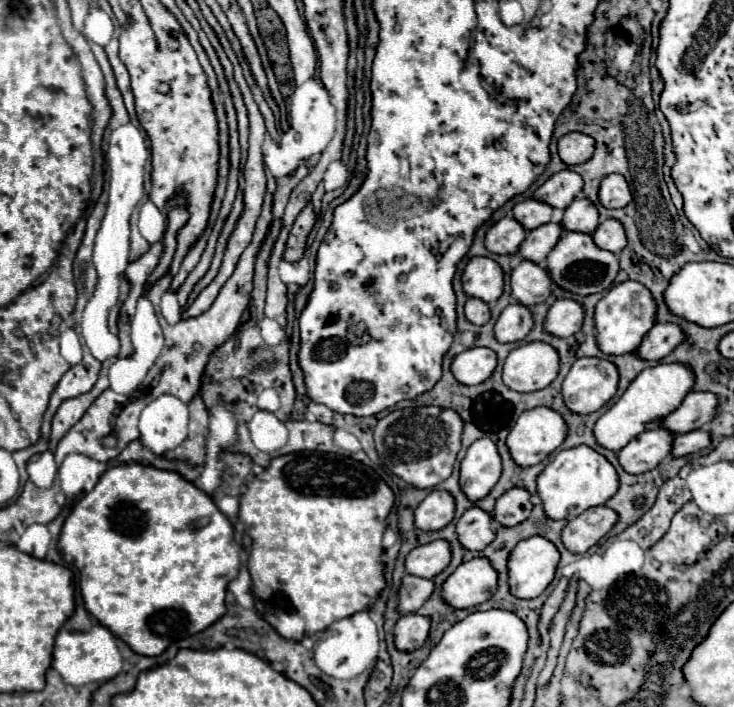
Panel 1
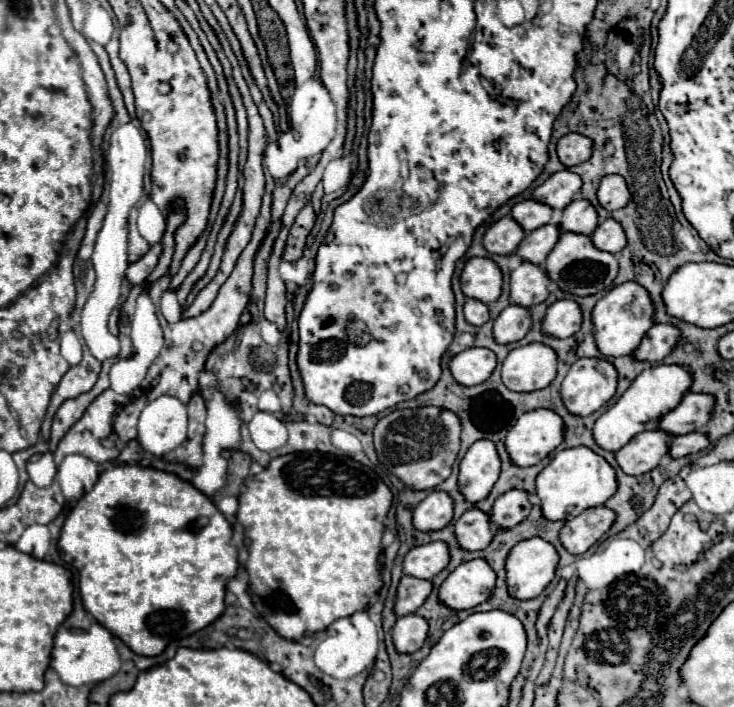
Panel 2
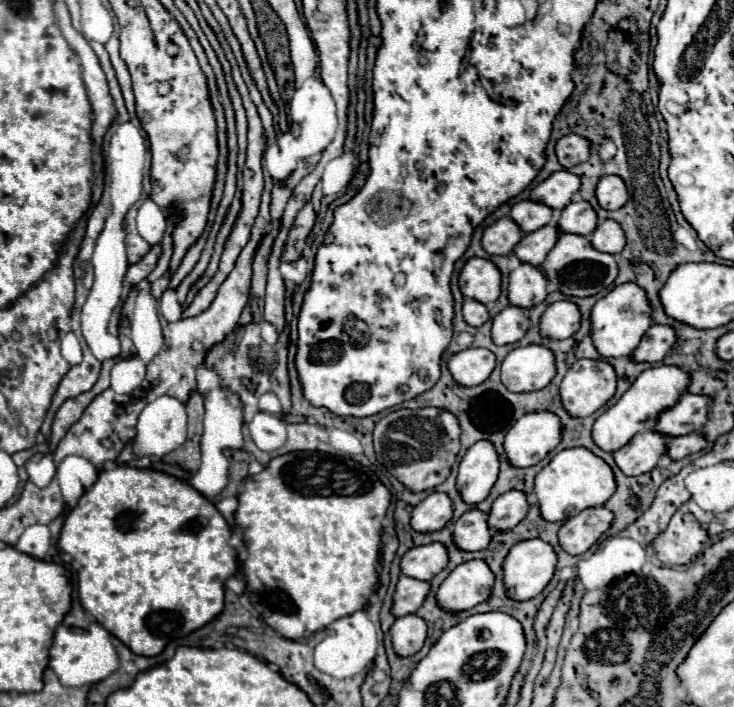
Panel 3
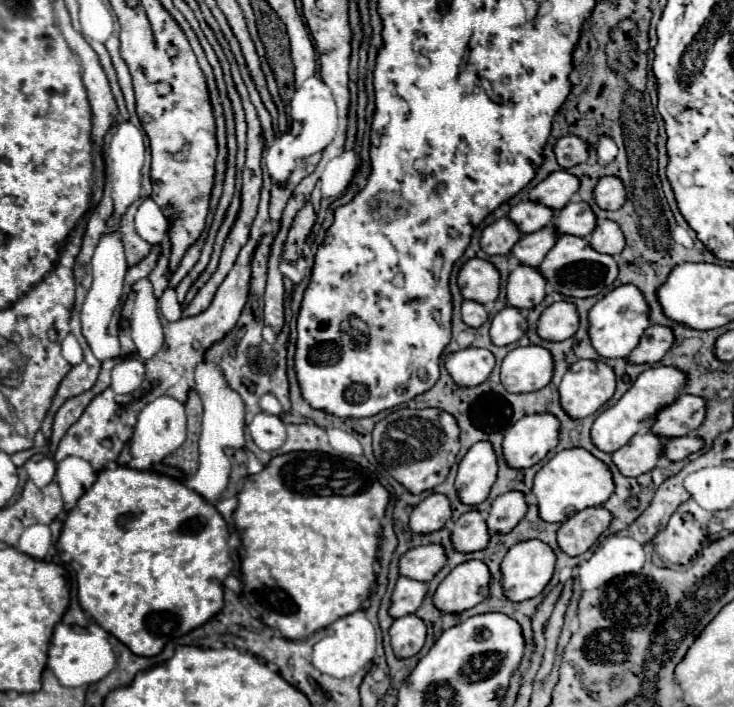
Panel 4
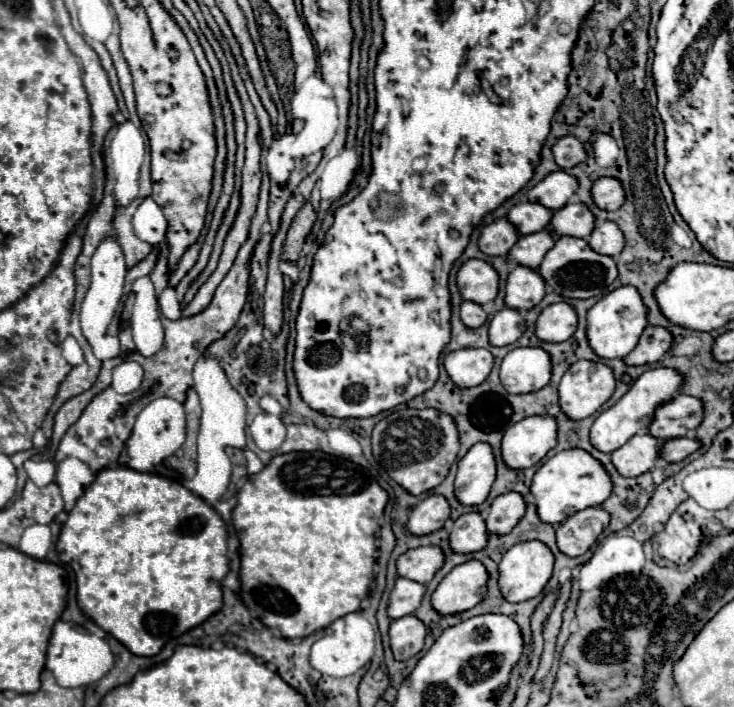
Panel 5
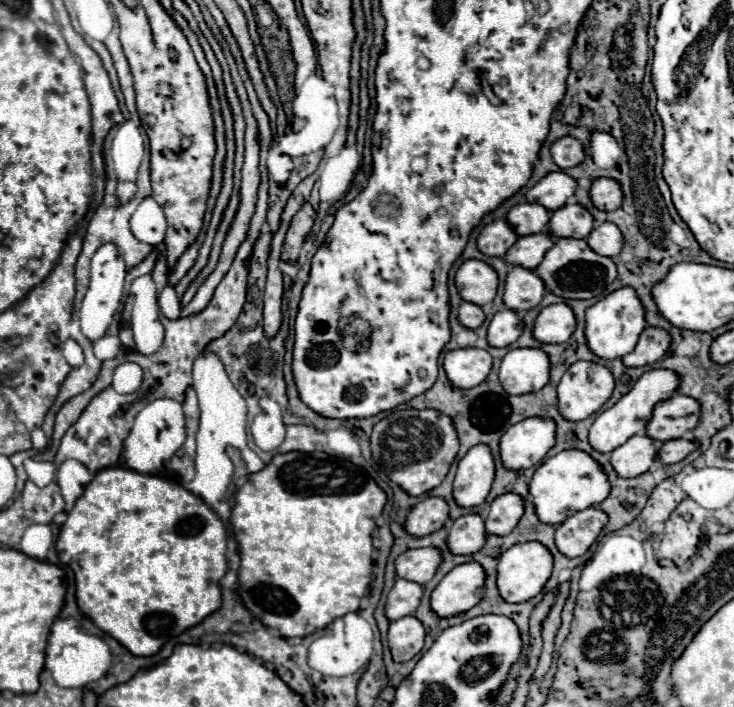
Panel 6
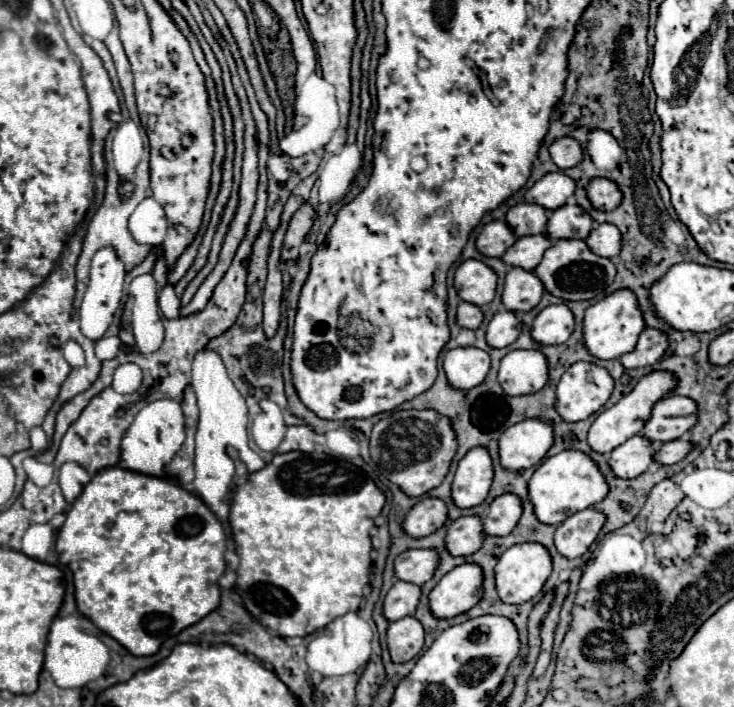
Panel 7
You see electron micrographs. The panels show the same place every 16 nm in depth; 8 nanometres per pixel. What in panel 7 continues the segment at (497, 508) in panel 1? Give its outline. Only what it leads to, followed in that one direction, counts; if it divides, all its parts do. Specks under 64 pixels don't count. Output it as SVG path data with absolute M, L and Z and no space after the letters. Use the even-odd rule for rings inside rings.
M512 494L498 496L490 504L488 514L482 518L484 532L490 536L508 536L518 524L520 512L522 512L522 504L520 500L516 500L516 496Z

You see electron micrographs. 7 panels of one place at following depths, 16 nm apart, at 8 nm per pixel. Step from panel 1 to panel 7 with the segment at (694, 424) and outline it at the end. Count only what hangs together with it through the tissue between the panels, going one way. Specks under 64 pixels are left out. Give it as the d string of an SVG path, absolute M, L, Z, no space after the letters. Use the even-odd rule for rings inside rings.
M666 396L652 406L652 414L644 422L642 436L650 440L652 446L678 440L696 424L696 416L698 408L690 398Z

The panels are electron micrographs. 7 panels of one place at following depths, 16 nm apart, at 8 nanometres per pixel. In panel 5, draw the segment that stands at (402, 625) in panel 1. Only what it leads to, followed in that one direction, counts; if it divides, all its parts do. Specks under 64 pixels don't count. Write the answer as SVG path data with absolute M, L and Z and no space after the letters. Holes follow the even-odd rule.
M404 616L390 624L390 648L394 660L410 660L422 650L422 640L426 636L424 624L416 620L416 616Z

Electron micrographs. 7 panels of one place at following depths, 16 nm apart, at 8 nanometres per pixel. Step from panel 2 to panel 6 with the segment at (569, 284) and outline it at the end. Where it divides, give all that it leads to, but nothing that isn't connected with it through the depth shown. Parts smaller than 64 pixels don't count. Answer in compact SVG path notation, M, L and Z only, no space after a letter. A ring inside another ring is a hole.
M558 238L554 246L544 254L544 260L538 264L534 272L542 278L542 282L552 294L564 300L598 298L616 278L616 266L612 258L598 256L588 248L586 240L576 240L576 238Z

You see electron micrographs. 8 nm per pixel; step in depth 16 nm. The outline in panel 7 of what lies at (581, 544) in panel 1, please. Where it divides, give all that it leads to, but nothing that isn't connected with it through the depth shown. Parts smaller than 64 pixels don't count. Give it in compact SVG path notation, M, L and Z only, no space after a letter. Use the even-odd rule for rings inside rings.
M594 508L576 512L556 526L554 546L564 558L568 560L578 558L590 548L602 526L604 526L604 514L596 512Z

